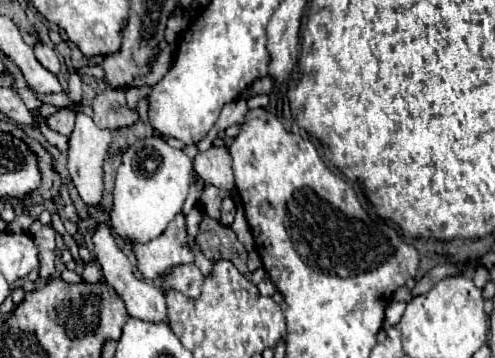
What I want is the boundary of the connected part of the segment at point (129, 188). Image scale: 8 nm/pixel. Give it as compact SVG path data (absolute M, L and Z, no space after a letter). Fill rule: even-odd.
M158 136L136 140L122 152L122 162L116 172L110 210L112 232L130 244L146 244L158 238L170 220L182 212L190 188L190 174L192 160L182 150L168 146L166 140Z

